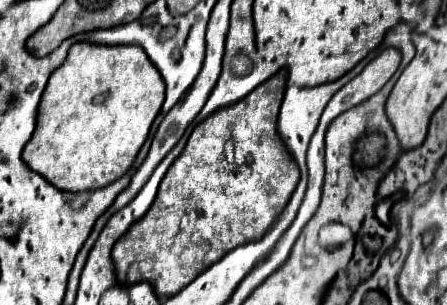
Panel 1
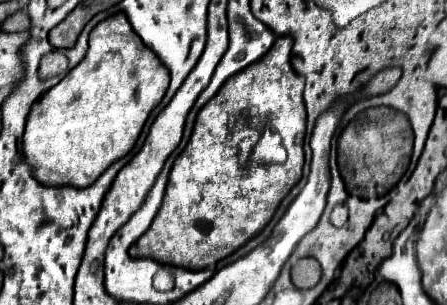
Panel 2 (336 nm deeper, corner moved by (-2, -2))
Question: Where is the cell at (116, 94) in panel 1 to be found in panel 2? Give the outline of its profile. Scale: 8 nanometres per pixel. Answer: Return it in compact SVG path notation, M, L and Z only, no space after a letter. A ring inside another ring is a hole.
M113 14L89 34L85 58L33 106L25 124L23 160L45 186L85 188L135 146L151 110L169 86L169 70L133 32L125 14Z

